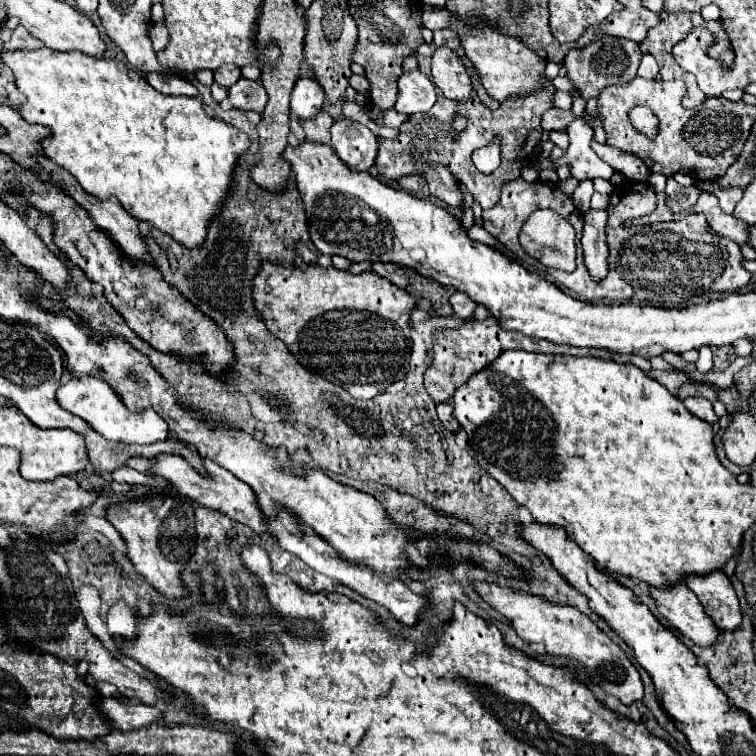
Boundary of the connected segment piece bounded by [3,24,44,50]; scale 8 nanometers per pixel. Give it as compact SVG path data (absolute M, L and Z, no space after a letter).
M21 24L12 32L11 39L3 44L4 50L17 50L19 48L34 50L42 47L44 47L43 42L32 37Z

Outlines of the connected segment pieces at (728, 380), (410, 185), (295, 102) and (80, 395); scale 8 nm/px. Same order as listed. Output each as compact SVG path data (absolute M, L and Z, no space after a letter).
M747 356L747 358L741 358L741 360L735 360L725 372L715 372L715 370L711 370L711 372L703 374L703 372L699 372L699 370L693 370L693 372L687 372L687 376L693 378L693 380L699 380L699 382L711 382L711 384L715 384L717 388L727 390L727 388L731 388L731 384L733 384L733 374L735 374L737 370L741 370L747 362L749 362L749 356Z
M411 174L411 176L401 176L395 180L403 190L415 194L415 196L429 196L429 190L427 190L427 184L421 180L419 174Z
M299 78L291 92L291 112L303 120L313 118L325 102L323 86L315 78Z
M81 376L81 378L63 382L57 390L57 402L67 412L83 418L97 434L101 434L105 440L111 440L111 442L153 444L153 442L163 442L169 438L167 422L155 410L147 408L141 412L131 412L105 380L99 380L93 376Z

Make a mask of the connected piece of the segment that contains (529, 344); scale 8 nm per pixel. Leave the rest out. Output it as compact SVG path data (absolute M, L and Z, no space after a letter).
M489 316L483 322L467 320L461 330L439 330L433 338L433 362L425 370L425 390L435 402L449 402L453 398L453 392L475 372L489 366L503 350L509 348L521 348L527 352L543 352L543 354L569 354L569 356L595 356L605 360L617 360L617 356L609 356L609 352L585 352L585 348L569 348L569 346L557 346L549 340L541 338L529 338L519 332L507 332L503 330L493 316Z

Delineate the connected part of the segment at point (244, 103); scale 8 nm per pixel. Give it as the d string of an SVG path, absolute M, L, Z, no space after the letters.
M241 78L237 84L233 84L227 90L227 98L233 104L233 108L237 110L255 110L255 112L263 112L265 108L265 88L261 86L261 82L253 82L247 78Z

